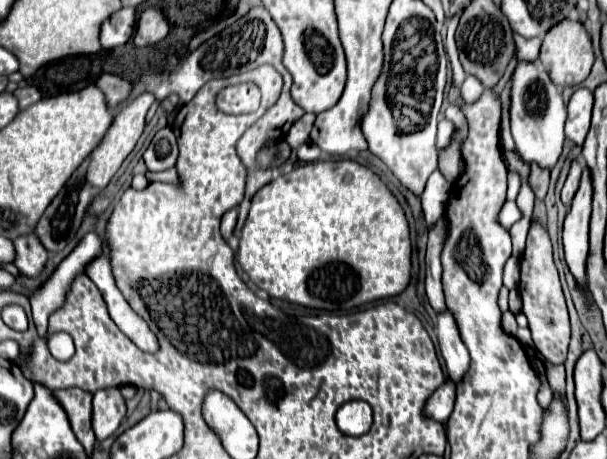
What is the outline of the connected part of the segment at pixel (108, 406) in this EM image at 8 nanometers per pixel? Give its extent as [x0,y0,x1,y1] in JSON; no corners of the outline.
[93,388,127,440]

